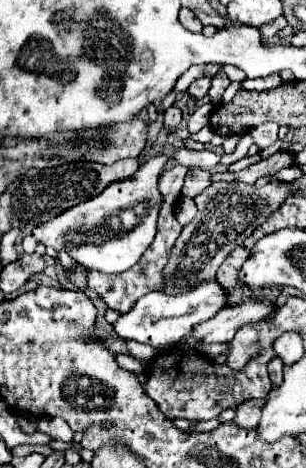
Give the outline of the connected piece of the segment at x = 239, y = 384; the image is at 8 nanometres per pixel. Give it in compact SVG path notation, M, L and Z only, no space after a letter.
M177 347L149 363L145 393L169 419L185 417L195 421L209 421L229 407L237 407L247 399L261 399L271 391L267 363L273 359L273 355L275 353L271 347L271 351L263 351L263 355L251 359L243 371L231 371L227 365L213 365L207 357L197 355L195 349Z

